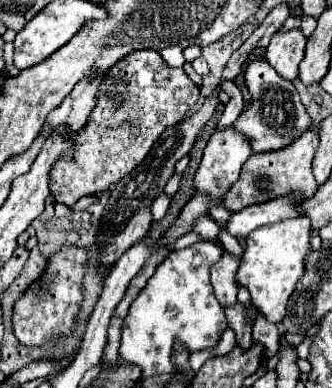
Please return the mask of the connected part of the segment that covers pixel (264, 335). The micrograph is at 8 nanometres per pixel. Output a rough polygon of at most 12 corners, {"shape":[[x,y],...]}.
{"shape":[[258,316],[252,326],[254,342],[264,346],[264,358],[276,356],[280,330]]}

